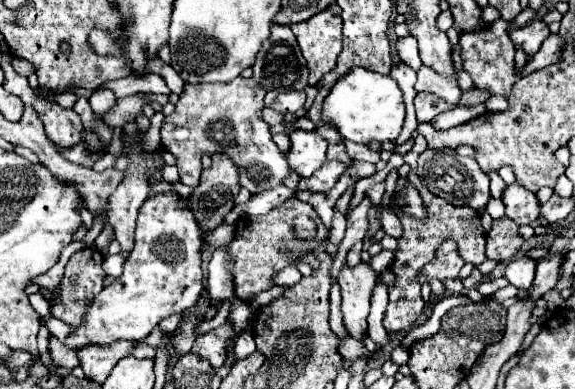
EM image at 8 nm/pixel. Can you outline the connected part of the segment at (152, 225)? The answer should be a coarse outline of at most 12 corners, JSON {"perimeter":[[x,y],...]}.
{"perimeter":[[173,192],[139,210],[123,276],[65,346],[139,342],[203,290],[201,228]]}

